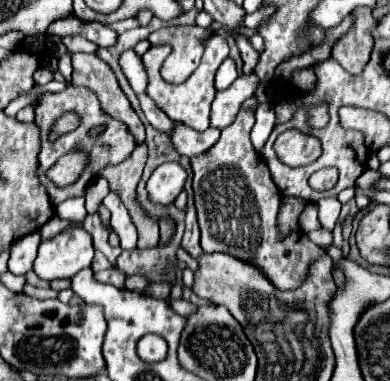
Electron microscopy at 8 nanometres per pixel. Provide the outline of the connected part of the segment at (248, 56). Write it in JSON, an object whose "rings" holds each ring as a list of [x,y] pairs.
{"rings":[[[238,36],[236,38],[236,44],[238,44],[238,50],[240,50],[240,58],[242,58],[242,72],[244,74],[250,74],[254,72],[254,66],[258,64],[258,52],[252,48],[250,40],[244,38],[244,36]]]}

